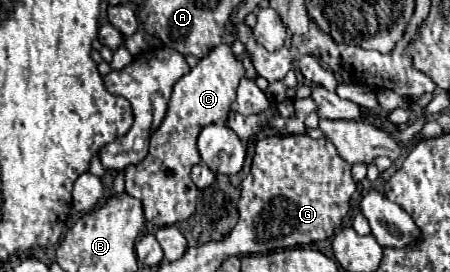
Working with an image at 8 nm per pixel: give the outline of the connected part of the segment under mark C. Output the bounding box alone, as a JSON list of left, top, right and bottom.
[125,43,243,227]

